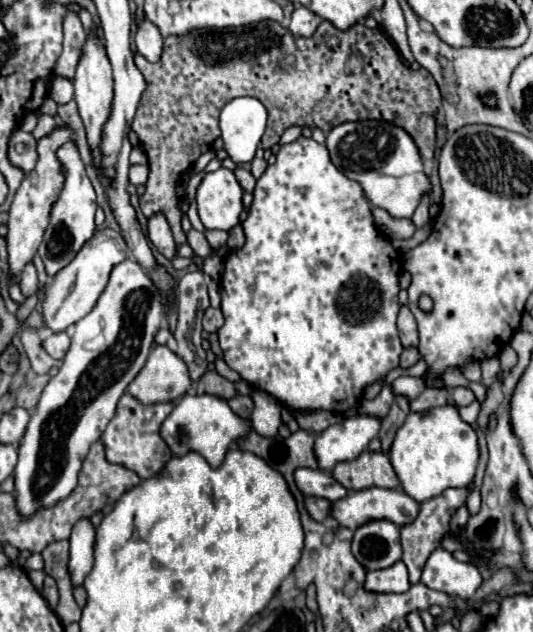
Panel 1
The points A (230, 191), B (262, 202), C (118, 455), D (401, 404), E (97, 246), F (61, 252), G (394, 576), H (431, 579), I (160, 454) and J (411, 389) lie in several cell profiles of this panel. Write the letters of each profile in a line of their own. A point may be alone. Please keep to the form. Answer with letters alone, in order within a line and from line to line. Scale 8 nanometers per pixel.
A
B
C I
D
E
F
G
H
J

